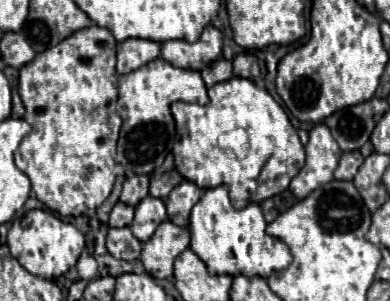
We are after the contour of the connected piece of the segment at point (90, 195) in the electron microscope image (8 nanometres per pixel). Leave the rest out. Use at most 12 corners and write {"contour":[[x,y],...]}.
{"contour":[[78,30],[20,70],[16,166],[60,216],[115,183],[114,36]]}

